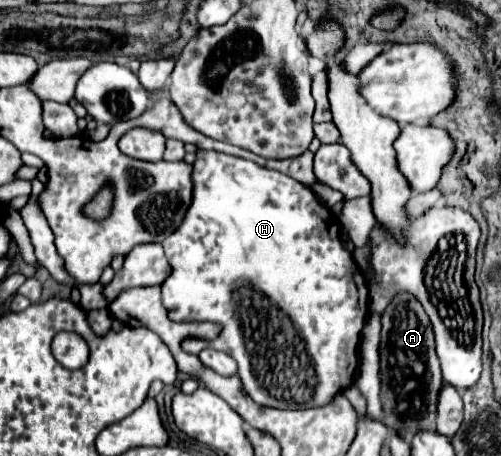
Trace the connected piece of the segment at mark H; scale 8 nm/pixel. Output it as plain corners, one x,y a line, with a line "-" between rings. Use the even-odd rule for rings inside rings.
197,151
197,161
193,163
193,181
195,181
195,193
193,203
179,225
179,229
169,235
163,241
165,255
171,265
171,275
161,285
163,289
163,307
169,313
171,321
217,321
223,323
223,333
215,341
201,341
201,339
185,339
183,351
197,355
201,349
215,349
231,355
239,365
239,377
243,383
245,393
263,407
279,407
279,409
311,409
311,407
323,407
335,399
335,395
345,393
355,383
355,371
357,371
357,347
359,347
359,335
365,325
365,317
369,311
369,287
365,275
355,265
351,253
347,253
339,241
339,223
337,217
333,219
331,211
327,211
317,199
311,189
305,185
299,185
299,181
291,181
291,177
283,173
275,173
269,169
263,169
247,159
237,159
225,153
215,151

